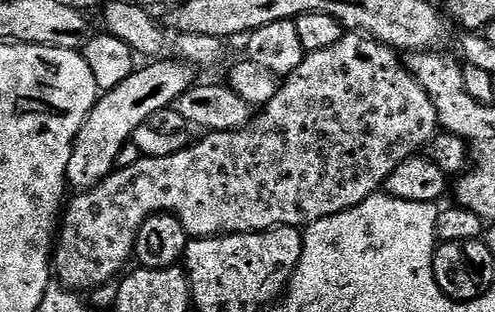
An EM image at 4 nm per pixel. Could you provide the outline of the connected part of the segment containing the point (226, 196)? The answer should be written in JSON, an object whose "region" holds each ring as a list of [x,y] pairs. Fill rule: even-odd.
{"region":[[[357,32],[343,33],[342,39],[336,44],[332,44],[332,48],[324,48],[315,54],[307,54],[303,58],[300,68],[296,68],[294,73],[279,85],[276,96],[272,96],[270,103],[264,107],[264,112],[259,113],[262,115],[259,118],[257,115],[243,130],[229,130],[219,134],[207,133],[203,137],[206,138],[203,142],[195,141],[185,150],[176,152],[172,156],[139,157],[136,164],[118,166],[113,174],[109,174],[106,179],[93,186],[91,190],[75,193],[73,195],[75,198],[69,199],[60,218],[60,229],[56,234],[56,245],[52,255],[53,277],[66,289],[75,292],[94,290],[97,286],[104,285],[105,282],[112,281],[111,283],[113,283],[127,269],[126,261],[131,261],[134,258],[134,245],[138,230],[144,224],[144,220],[148,220],[154,214],[163,212],[175,214],[184,224],[187,235],[191,239],[195,239],[212,238],[223,234],[257,234],[259,230],[272,230],[276,226],[305,228],[316,220],[324,220],[328,216],[336,216],[348,208],[356,208],[356,204],[368,200],[385,187],[388,176],[396,169],[396,164],[404,164],[404,160],[415,157],[440,133],[438,113],[428,92],[414,79],[407,63],[403,59],[401,62],[398,58],[401,58],[399,51],[395,50],[393,46],[386,46],[382,42],[377,42],[375,38],[368,38]]]}

